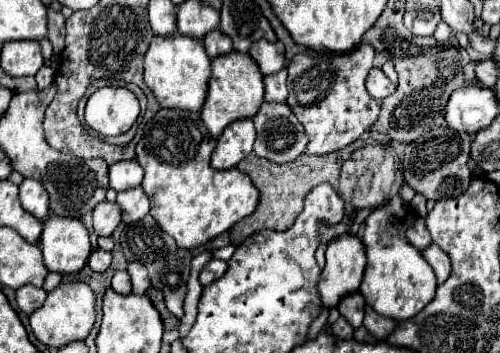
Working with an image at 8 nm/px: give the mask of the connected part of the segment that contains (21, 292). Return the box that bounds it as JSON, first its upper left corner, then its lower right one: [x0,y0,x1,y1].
[16,285,46,315]

